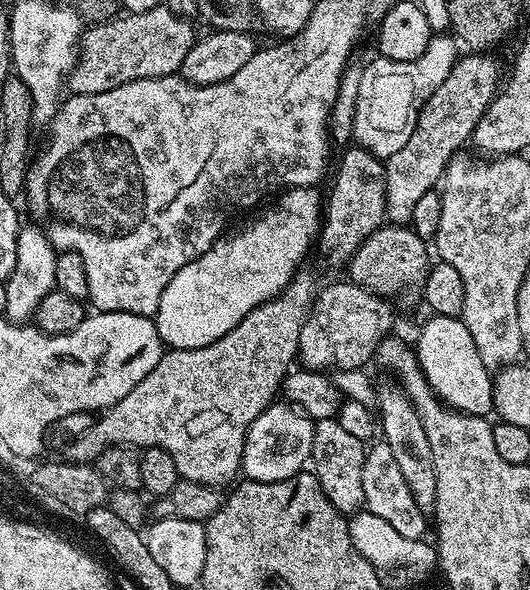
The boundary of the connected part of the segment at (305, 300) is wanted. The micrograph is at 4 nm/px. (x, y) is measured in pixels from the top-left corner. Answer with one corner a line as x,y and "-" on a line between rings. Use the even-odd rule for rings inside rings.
301,268
277,298
255,306
238,325
226,332
226,336
218,336
218,340
202,348
169,349
160,357
158,364
154,364
150,376
134,384
134,388
130,388
130,392
126,392
122,400
118,400
97,417
100,418
97,422
92,422
93,415
88,412
64,419
62,429
68,434
76,435
69,440
63,457
69,462
92,464
108,447
157,446
170,452
174,468
178,468
184,482
196,482
201,488
223,487
223,482
228,482
235,474
241,473
240,461
250,424
254,424
254,420
262,416
267,406
277,401
285,377
297,361
302,324
308,318
317,293
315,276
307,268

